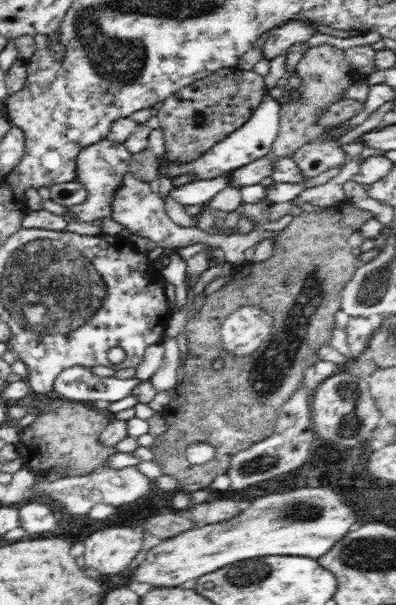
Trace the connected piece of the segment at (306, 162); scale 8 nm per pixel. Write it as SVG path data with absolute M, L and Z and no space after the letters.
M325 134L311 144L301 146L292 156L292 161L299 167L299 174L304 180L311 180L321 172L335 168L345 162L345 157L337 142L324 143Z

